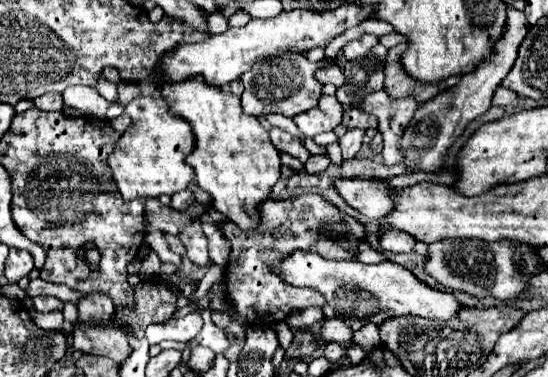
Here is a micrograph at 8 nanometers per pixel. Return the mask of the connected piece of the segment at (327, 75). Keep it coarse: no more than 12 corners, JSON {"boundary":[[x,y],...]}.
{"boundary":[[334,62],[326,68],[316,70],[320,84],[344,84],[344,74]]}

